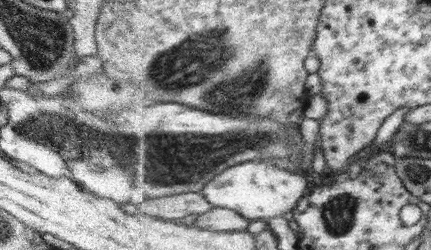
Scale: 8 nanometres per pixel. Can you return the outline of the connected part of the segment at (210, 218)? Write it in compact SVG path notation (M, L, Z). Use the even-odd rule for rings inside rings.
M214 207L210 212L199 215L193 225L214 232L246 232L250 228L250 220L238 211Z

